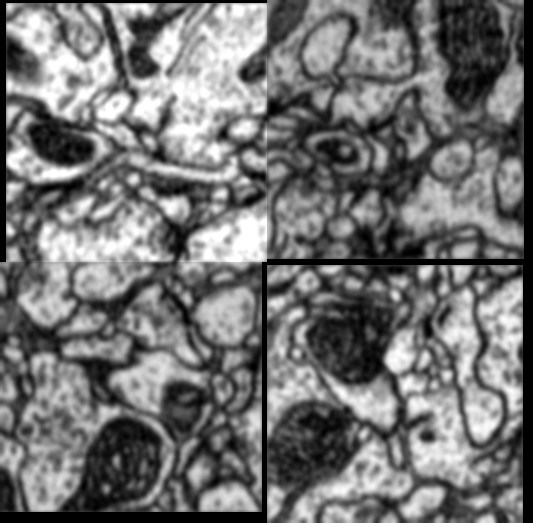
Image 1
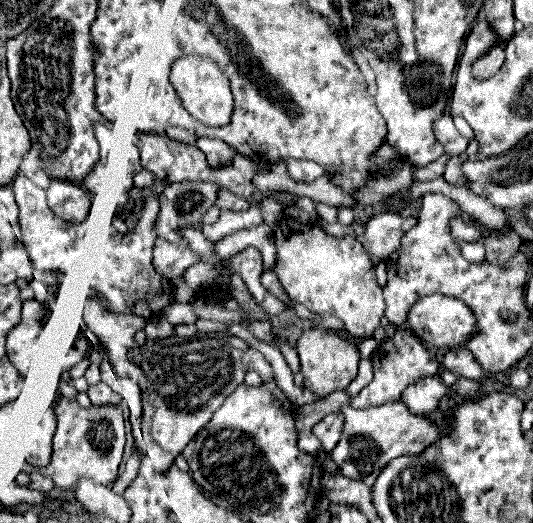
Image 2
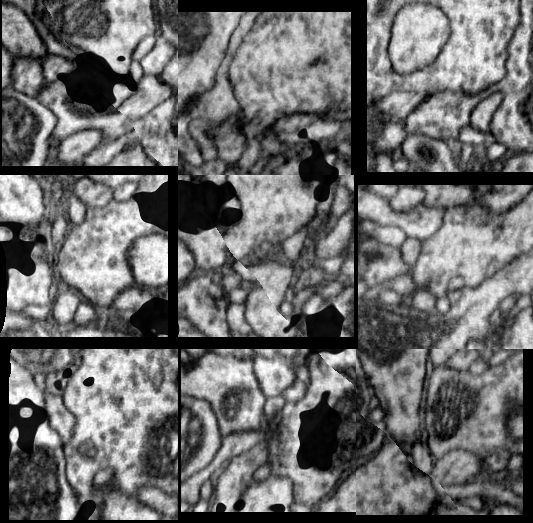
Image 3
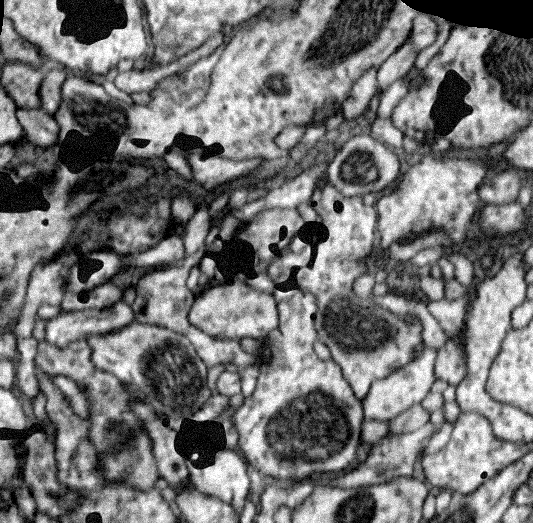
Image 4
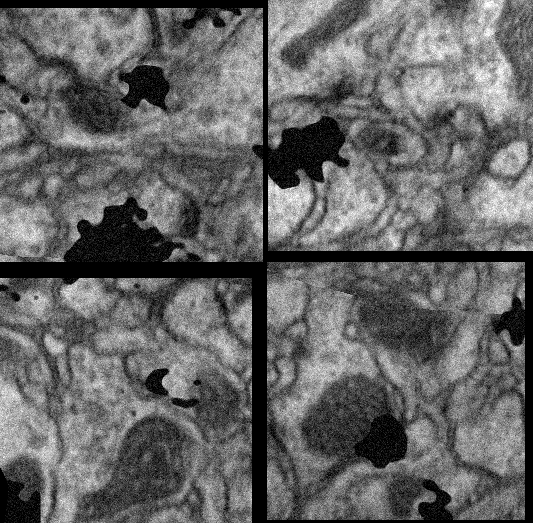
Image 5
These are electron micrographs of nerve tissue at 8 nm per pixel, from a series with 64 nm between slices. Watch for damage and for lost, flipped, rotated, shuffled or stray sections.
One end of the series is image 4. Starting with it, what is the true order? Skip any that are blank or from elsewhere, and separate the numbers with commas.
4, 5, 1, 2, 3

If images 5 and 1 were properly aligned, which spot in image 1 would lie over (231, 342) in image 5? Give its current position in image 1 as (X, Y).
(190, 340)

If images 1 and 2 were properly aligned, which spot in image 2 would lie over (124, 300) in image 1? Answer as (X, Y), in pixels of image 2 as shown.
(428, 340)

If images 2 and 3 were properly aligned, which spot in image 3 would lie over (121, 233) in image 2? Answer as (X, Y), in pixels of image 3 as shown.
(474, 203)

